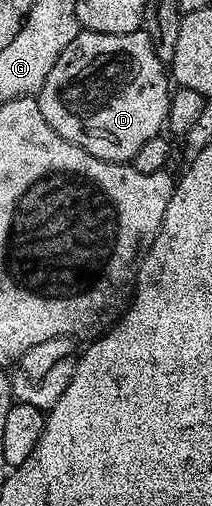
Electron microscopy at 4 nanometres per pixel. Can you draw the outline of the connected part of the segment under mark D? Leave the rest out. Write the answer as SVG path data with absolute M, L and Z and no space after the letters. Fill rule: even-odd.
M141 30L130 34L98 34L81 31L62 50L54 70L40 87L38 99L42 118L70 142L82 146L90 154L115 164L127 164L138 154L138 149L150 138L161 135L168 122L168 97L170 95L170 76L165 61L154 54L154 46L148 33Z

